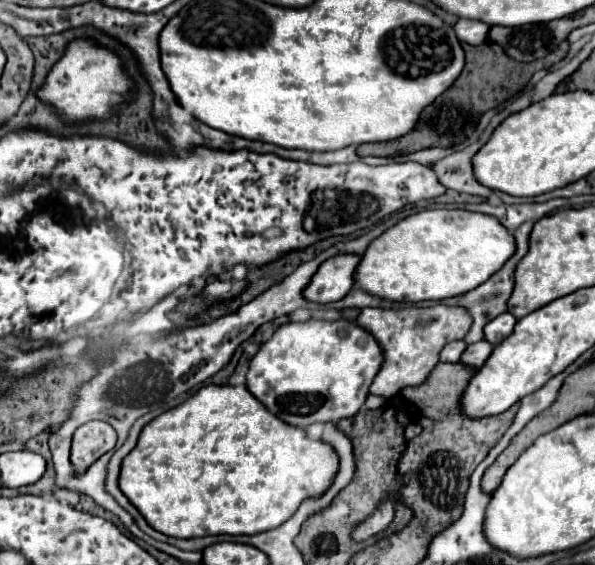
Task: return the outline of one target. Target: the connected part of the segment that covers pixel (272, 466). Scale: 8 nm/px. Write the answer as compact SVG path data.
M210 384L210 386L202 386L186 402L182 402L180 406L176 406L176 408L160 414L158 418L154 418L150 424L144 426L144 430L140 432L140 438L138 438L136 448L122 462L120 488L126 494L126 498L142 512L142 516L148 520L148 524L152 528L156 528L162 534L174 536L174 538L196 538L196 536L214 536L214 534L230 534L230 536L258 534L258 532L272 530L278 524L286 522L298 510L298 506L304 500L322 496L334 484L334 476L338 472L338 464L340 464L340 458L338 458L336 450L332 450L332 446L328 442L324 442L324 440L312 440L312 438L308 438L308 434L302 428L290 426L290 424L282 422L280 418L274 418L274 414L270 414L248 392L246 386L230 386L230 384L216 386L216 384Z

